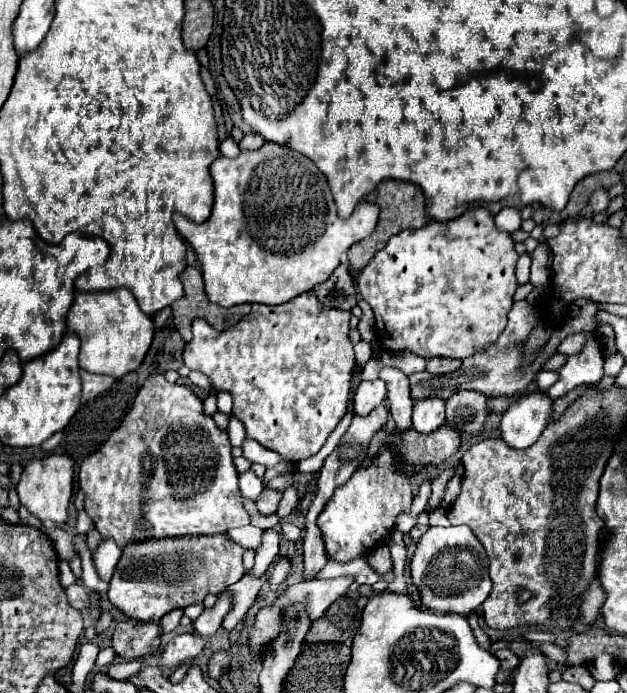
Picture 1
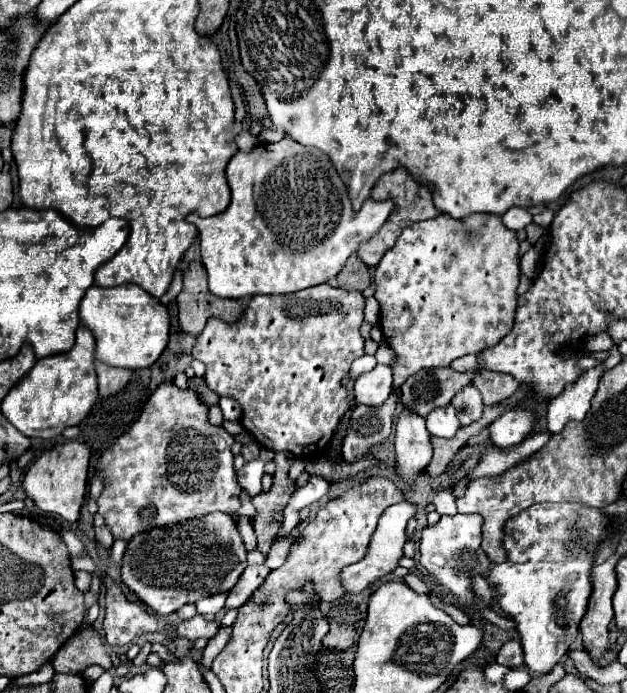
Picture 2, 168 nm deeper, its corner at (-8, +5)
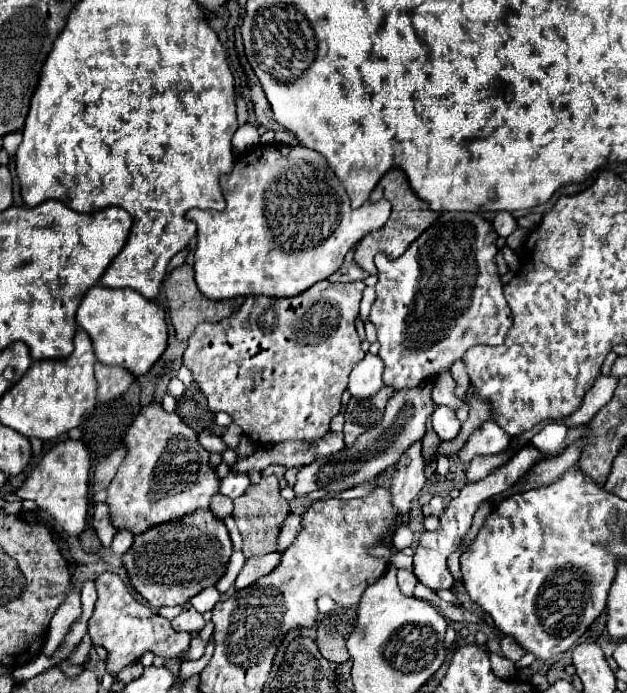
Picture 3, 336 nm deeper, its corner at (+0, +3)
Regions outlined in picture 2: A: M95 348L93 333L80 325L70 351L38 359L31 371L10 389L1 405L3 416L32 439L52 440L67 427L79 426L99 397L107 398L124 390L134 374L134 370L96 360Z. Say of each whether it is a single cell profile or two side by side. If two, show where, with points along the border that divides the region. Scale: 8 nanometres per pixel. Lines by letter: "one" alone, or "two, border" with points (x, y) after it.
A: two, border (96, 360), (93, 366), (96, 372), (97, 394), (99, 396)

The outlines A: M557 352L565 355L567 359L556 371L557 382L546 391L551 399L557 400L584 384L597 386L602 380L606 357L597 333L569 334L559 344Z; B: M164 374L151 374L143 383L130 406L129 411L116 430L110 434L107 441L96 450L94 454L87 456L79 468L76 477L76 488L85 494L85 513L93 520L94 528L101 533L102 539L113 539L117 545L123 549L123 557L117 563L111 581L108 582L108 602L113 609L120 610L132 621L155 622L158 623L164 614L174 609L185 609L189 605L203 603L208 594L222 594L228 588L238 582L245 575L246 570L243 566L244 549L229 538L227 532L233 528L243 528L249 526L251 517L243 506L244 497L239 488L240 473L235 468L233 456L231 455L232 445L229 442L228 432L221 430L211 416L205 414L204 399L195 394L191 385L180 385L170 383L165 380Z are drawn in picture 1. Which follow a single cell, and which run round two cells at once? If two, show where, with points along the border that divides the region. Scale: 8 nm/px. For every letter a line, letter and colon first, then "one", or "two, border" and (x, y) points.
A: two, border (586, 333), (581, 349), (577, 353), (570, 353), (566, 356)
B: two, border (226, 533), (161, 537), (158, 540), (151, 538), (133, 541), (124, 549)

